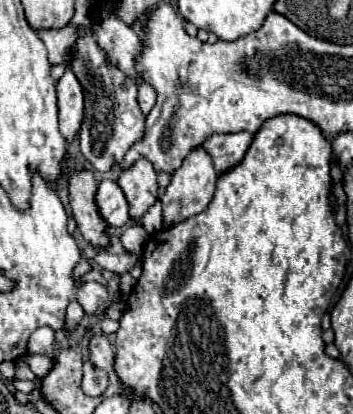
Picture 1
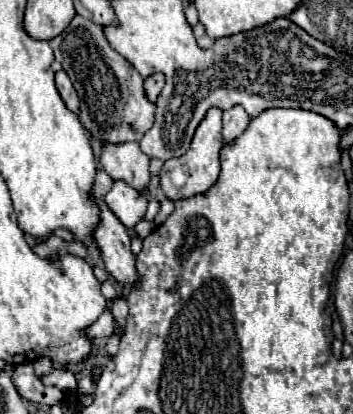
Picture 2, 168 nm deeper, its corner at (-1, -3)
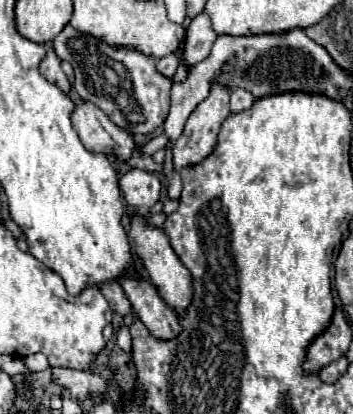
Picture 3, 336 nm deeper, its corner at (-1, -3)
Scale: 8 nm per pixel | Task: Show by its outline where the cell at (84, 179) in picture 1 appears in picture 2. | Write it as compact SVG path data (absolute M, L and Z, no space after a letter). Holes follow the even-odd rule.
M99 200L101 224L95 230L95 240L105 262L105 270L121 284L135 286L139 282L139 272L135 266L135 256L131 252L131 236L119 218Z

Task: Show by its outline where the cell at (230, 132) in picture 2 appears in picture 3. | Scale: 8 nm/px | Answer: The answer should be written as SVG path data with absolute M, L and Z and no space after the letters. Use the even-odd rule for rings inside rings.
M235 90L231 92L231 114L239 114L245 112L253 106L255 98L251 94L247 94L247 90Z

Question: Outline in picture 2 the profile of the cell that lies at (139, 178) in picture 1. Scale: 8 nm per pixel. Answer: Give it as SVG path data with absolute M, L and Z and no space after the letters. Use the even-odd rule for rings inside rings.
M139 142L101 146L99 162L113 180L125 180L129 186L145 190L149 182L149 156L141 152Z

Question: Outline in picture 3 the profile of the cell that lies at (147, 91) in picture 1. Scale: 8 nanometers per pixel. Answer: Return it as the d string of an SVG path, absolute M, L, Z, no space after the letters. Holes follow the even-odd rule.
M173 54L167 56L167 58L159 58L159 60L157 60L157 72L161 72L161 74L167 76L167 78L173 78L177 66L179 66L179 60L177 60Z

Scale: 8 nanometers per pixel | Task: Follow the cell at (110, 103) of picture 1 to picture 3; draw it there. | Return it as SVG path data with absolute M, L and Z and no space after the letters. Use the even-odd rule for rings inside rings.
M71 24L55 36L53 50L61 60L73 66L75 94L83 102L91 102L103 110L121 130L129 134L151 134L167 116L171 80L155 70L155 58L99 42L99 38L79 32Z

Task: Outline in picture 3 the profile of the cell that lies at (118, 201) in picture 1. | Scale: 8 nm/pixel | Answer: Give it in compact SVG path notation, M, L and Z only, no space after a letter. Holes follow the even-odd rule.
M131 168L127 174L119 176L119 190L123 196L125 212L129 218L133 218L135 214L149 214L149 208L159 200L161 184L155 174Z

